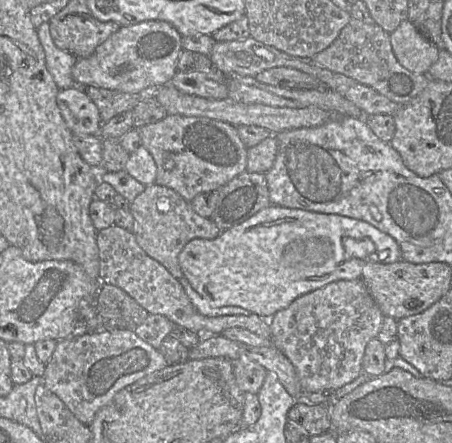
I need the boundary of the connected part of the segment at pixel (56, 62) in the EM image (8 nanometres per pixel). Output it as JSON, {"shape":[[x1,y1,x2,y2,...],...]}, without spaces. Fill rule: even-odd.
{"shape":[[43,22,37,29,37,33,45,52,47,69,58,88,61,90,75,86,71,71,78,57,55,45,50,34,49,22]]}

